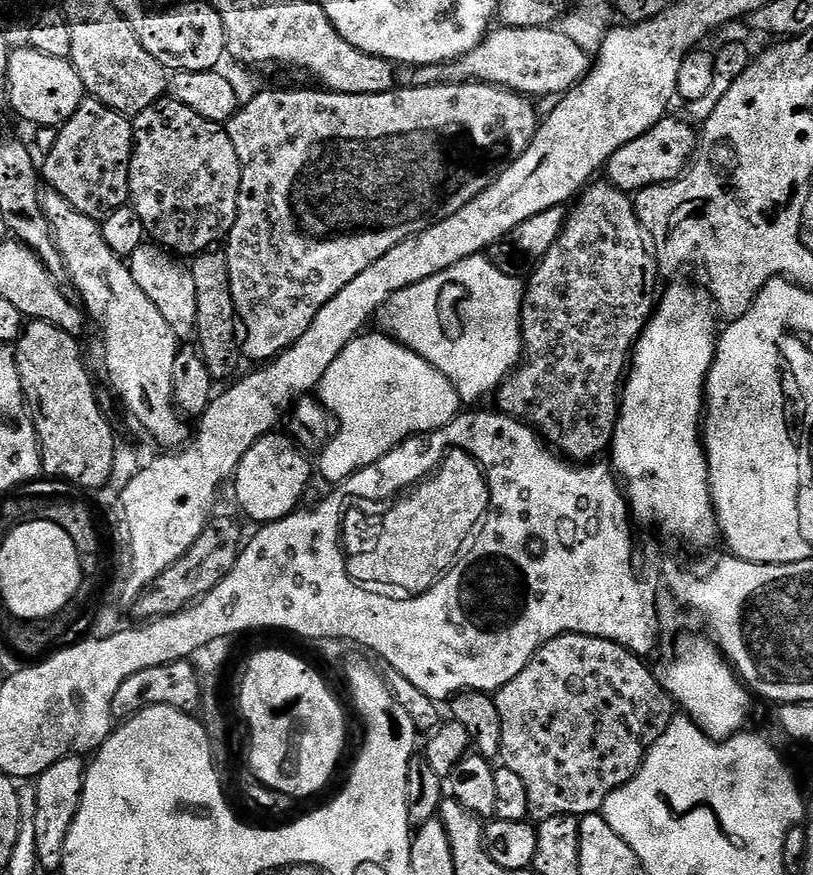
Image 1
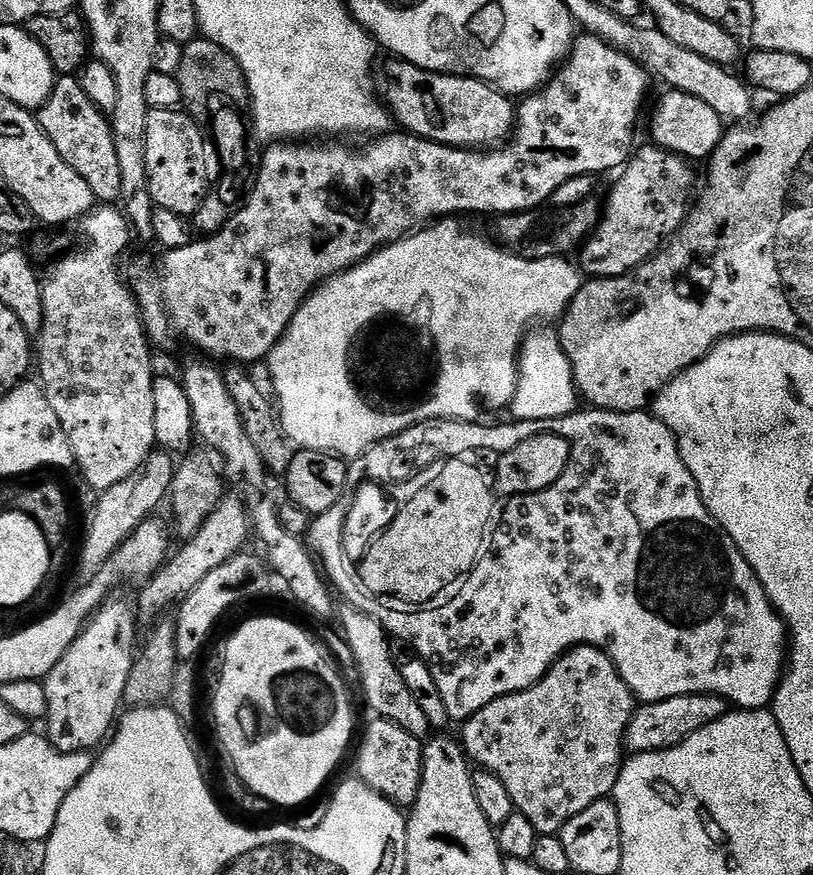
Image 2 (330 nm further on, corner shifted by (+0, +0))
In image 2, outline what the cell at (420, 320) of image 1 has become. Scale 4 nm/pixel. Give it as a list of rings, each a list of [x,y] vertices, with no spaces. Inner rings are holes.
[[[529,331],[520,346],[516,393],[510,405],[511,419],[561,420],[563,416],[571,416],[578,408],[578,393],[572,377],[572,367],[555,331],[535,331]]]

